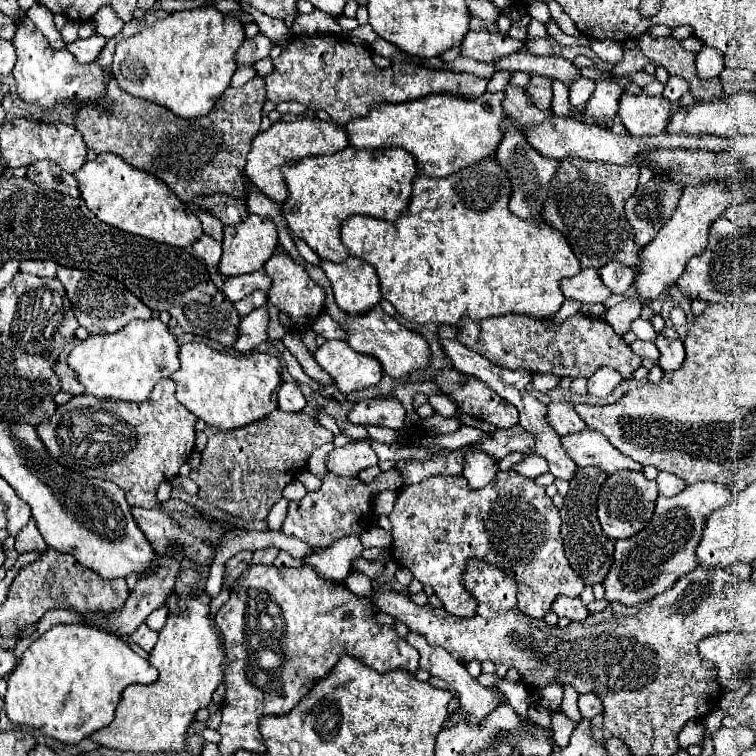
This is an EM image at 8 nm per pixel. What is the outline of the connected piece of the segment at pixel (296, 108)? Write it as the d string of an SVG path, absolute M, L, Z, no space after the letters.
M285 102L285 104L277 104L275 110L279 114L291 114L291 116L303 116L307 112L307 108L299 102Z

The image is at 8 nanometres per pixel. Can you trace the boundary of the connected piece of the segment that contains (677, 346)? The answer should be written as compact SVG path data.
M657 336L655 338L655 344L661 352L661 358L659 358L659 366L665 370L665 372L673 372L673 370L679 370L683 360L685 360L685 346L681 340L669 340L665 336Z

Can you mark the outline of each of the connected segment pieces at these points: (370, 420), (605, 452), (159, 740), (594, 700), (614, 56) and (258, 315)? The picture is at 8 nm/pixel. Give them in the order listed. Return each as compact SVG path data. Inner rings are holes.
M397 398L361 400L351 408L347 420L361 426L383 426L391 430L401 430L405 424L405 408Z
M583 430L579 434L563 436L563 446L577 466L595 466L607 474L613 474L617 470L643 470L639 462L625 454L619 454L619 450L611 446L607 436L595 430Z
M205 592L179 600L179 614L167 618L149 656L149 662L159 670L157 682L125 688L115 720L91 734L93 742L131 752L183 752L187 748L187 730L195 712L211 702L211 694L223 682L225 652L219 648L219 628L207 618L209 602L211 598Z
M591 692L579 696L579 702L577 704L579 704L581 716L587 718L587 720L591 720L597 714L603 714L603 702L601 702L601 698L595 696L595 694L591 694Z
M592 40L590 49L603 61L617 65L623 58L620 44L611 40Z
M267 306L255 308L251 314L247 314L239 326L239 338L235 342L235 350L239 352L251 352L261 342L267 340L267 326L269 326L269 310Z

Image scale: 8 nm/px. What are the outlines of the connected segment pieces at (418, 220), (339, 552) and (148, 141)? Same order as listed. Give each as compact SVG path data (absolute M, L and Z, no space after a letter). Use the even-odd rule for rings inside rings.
M493 156L487 162L475 164L471 168L465 168L449 178L423 178L419 176L413 182L413 196L409 202L409 208L405 214L399 216L397 226L393 222L387 220L377 220L377 218L367 218L367 216L351 216L349 220L345 220L341 224L341 242L345 244L345 248L349 250L351 256L357 256L361 260L365 260L367 264L371 264L379 276L379 284L381 284L381 294L387 302L391 302L395 306L395 310L409 322L413 324L439 324L439 326L459 326L459 320L463 316L469 316L471 320L483 320L483 318L493 318L493 316L505 316L505 314L527 314L531 318L551 318L557 314L557 310L563 304L563 294L559 288L559 282L567 276L575 276L581 268L579 268L579 260L575 258L575 254L571 252L567 240L563 238L563 234L559 234L559 230L551 230L551 226L547 226L545 222L521 222L521 218L515 218L509 210L507 210L507 198L511 194L511 186L507 182L507 174L505 170L501 170L501 166L493 160ZM487 186L487 194L481 194L479 188Z
M347 536L329 548L319 548L317 554L305 558L305 564L315 568L325 582L343 582L347 578L347 568L353 558L361 556L359 536Z
M111 76L105 94L97 102L91 100L85 106L79 106L73 118L75 128L83 134L89 150L99 154L113 152L127 164L161 178L181 202L211 194L245 198L241 170L251 140L259 132L265 100L263 78L255 76L241 88L229 86L207 116L185 120L161 104L127 94Z

